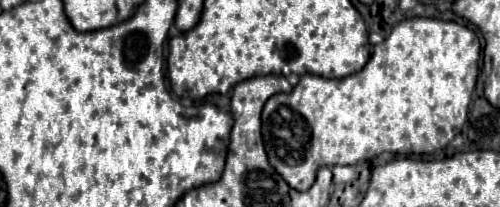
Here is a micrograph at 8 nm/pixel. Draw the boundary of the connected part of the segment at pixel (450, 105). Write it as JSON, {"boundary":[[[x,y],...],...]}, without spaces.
{"boundary":[[[414,17],[400,21],[392,33],[374,45],[366,67],[342,79],[302,75],[290,93],[276,93],[262,109],[262,137],[270,165],[296,189],[306,191],[322,165],[354,165],[384,151],[388,153],[434,153],[444,149],[462,129],[468,117],[470,95],[478,77],[480,41],[474,31],[454,21]]]}

